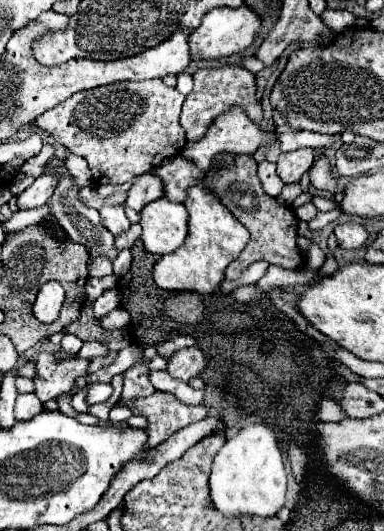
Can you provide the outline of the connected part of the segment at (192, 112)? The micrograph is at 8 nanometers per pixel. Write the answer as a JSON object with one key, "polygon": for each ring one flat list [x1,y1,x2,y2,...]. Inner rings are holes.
{"polygon":[[223,66,223,68,203,68,197,70,197,74,193,76,193,90,187,96,185,104,183,104,183,112,181,112,181,126,185,128,185,136,189,142,197,142,203,138,203,134,207,132,207,126,219,116,223,114,227,108,231,106,241,106,247,116,259,124,263,118,263,110,255,98,255,74,251,74,249,70,237,68,237,66]]}

